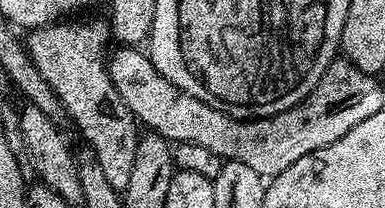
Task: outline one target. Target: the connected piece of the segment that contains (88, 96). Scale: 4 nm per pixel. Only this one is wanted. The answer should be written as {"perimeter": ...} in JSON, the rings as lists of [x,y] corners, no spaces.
{"perimeter":[[[98,18],[74,21],[78,20],[59,20],[31,29],[28,53],[40,76],[44,76],[56,92],[68,118],[70,114],[71,120],[82,129],[87,144],[94,149],[92,157],[104,170],[105,179],[116,191],[125,192],[136,160],[140,126],[134,113],[120,100],[120,92],[116,92],[116,84],[112,84],[110,73],[106,71],[106,45],[112,42],[110,24]]]}

